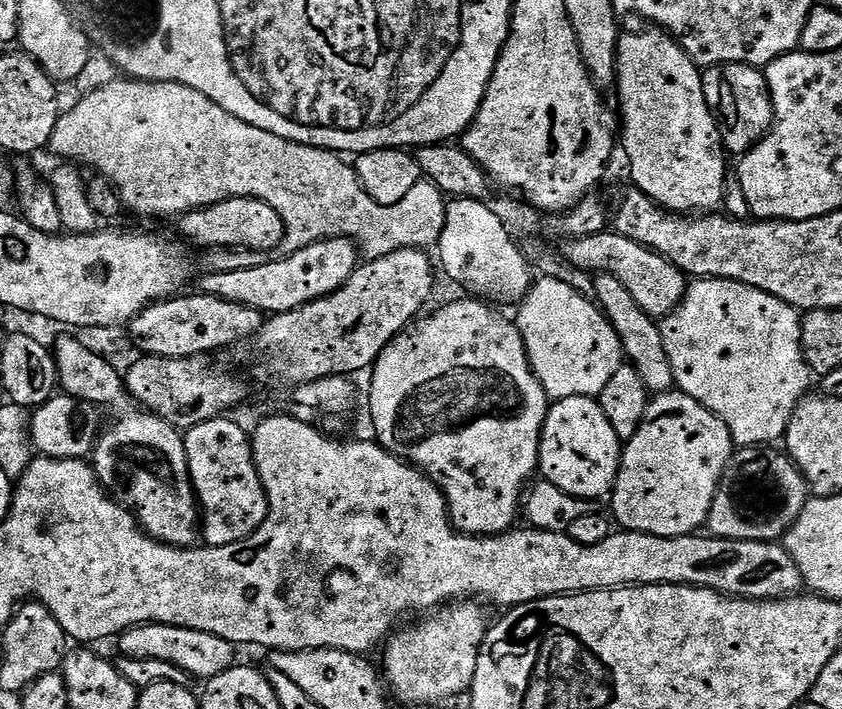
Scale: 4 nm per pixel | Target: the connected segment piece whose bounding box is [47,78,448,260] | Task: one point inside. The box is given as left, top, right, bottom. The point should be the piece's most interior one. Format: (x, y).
(164, 147)

